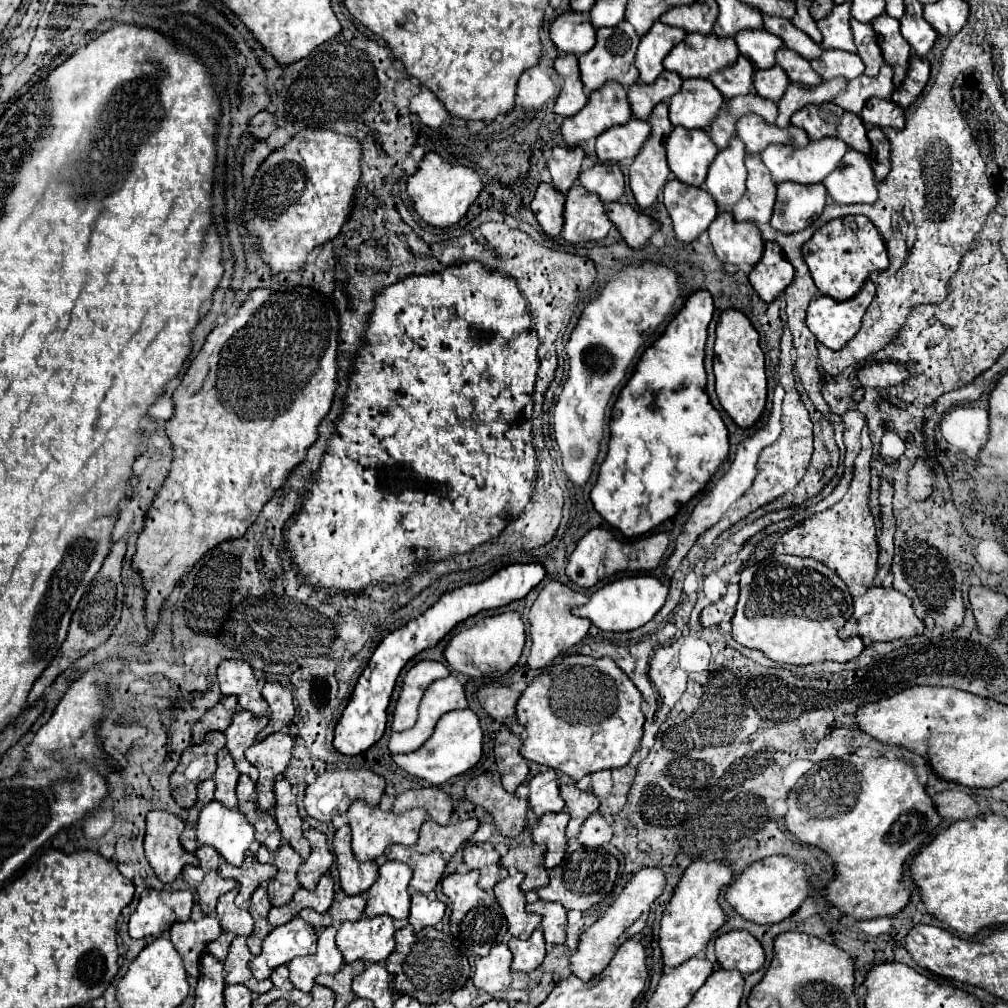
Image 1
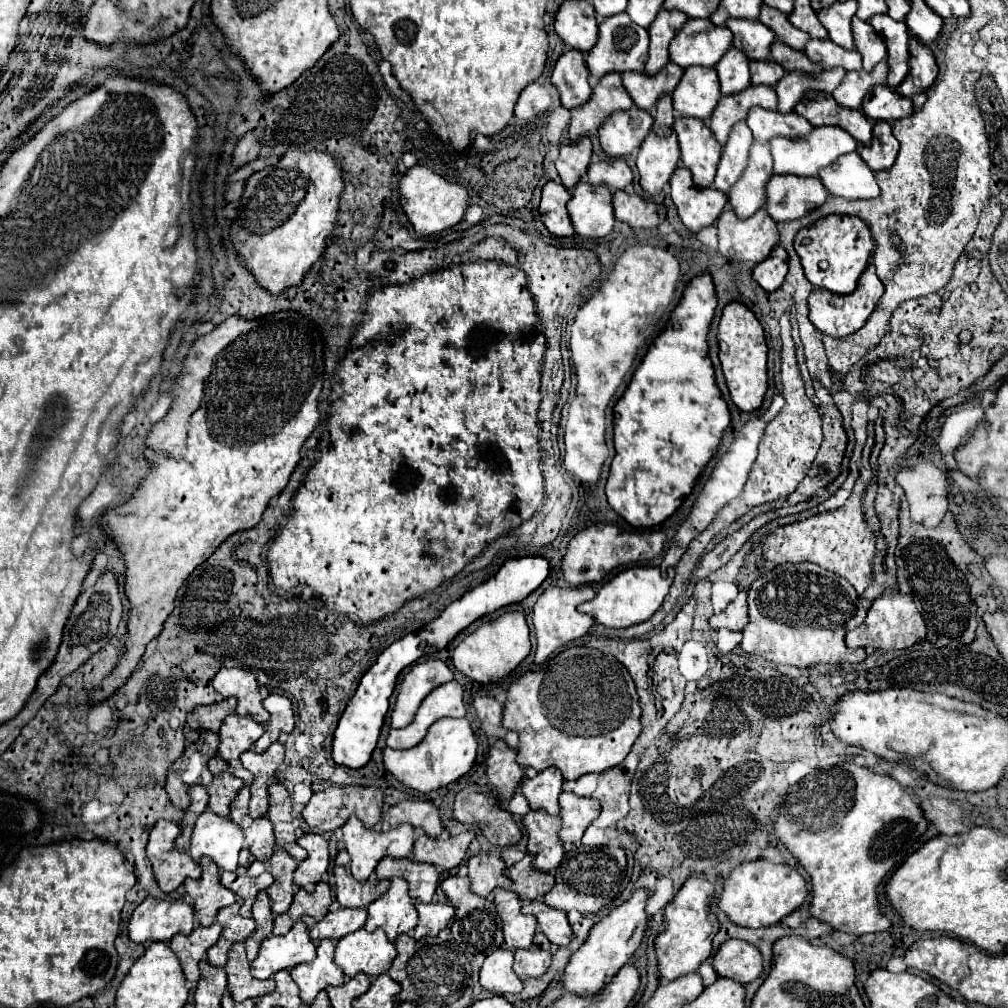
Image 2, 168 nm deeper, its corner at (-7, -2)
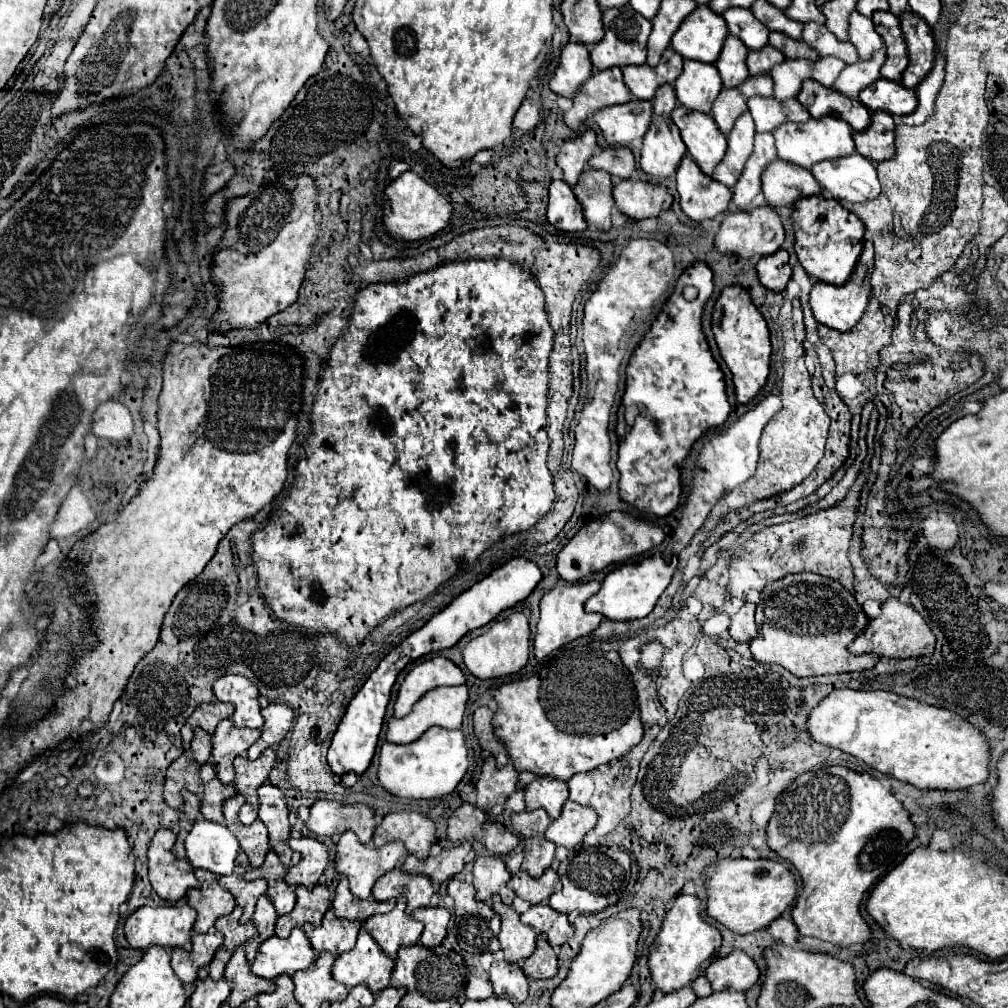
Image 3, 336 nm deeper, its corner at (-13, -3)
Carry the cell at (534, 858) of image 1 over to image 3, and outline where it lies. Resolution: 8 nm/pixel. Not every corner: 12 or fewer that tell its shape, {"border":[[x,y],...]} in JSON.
{"border":[[551,868],[539,878],[521,870],[507,882],[529,904],[547,902],[561,890]]}

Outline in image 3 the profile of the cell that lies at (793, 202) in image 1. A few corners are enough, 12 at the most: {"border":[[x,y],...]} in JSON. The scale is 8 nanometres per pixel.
{"border":[[779,158],[761,190],[769,206],[821,194],[809,170]]}

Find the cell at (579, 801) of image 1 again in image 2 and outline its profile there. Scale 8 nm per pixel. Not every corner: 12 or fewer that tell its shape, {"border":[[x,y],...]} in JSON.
{"border":[[561,793],[559,839],[579,843],[599,801]]}

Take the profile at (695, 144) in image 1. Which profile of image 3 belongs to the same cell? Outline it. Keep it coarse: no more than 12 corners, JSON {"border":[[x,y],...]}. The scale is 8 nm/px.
{"border":[[677,106],[671,120],[707,176],[721,162],[727,138],[713,116]]}

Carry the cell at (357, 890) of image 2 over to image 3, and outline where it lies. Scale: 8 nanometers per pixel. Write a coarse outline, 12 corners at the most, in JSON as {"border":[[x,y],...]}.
{"border":[[341,876],[333,898],[337,918],[365,922],[375,914],[387,914],[395,900],[359,900]]}

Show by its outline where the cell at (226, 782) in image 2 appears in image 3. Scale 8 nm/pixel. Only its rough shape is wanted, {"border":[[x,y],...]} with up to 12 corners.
{"border":[[213,764],[201,766],[203,818],[225,824],[221,806],[237,794]]}

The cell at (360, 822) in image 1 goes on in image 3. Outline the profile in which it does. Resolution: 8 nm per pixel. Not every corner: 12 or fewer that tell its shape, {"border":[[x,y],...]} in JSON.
{"border":[[353,832],[335,844],[335,870],[357,898],[405,858],[401,842],[375,850]]}

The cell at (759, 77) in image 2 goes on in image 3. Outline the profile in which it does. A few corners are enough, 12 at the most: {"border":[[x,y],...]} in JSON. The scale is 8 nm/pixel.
{"border":[[767,44],[747,54],[751,74],[769,72],[785,56]]}

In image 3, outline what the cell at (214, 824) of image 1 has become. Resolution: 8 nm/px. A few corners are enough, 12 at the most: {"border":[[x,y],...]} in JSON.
{"border":[[197,818],[185,838],[193,868],[233,872],[237,838]]}

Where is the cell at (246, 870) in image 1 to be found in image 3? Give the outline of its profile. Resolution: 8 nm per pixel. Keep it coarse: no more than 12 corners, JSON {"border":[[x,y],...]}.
{"border":[[241,852],[235,872],[221,876],[237,906],[243,908],[241,924],[249,922],[259,896],[267,892],[263,878],[247,882],[247,856]]}

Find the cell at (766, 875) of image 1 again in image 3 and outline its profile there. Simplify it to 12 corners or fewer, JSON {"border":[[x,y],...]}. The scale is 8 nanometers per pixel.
{"border":[[779,860],[711,866],[707,916],[739,934],[767,928],[797,898]]}

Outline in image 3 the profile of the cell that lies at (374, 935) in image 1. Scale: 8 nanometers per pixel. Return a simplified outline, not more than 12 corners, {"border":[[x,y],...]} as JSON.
{"border":[[369,932],[333,964],[333,978],[373,994],[389,986],[393,960]]}

